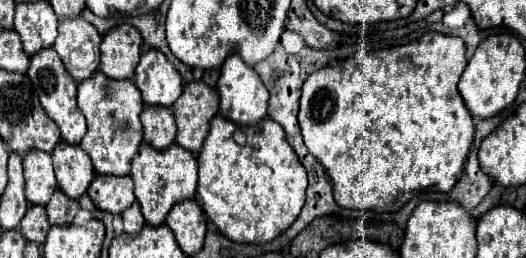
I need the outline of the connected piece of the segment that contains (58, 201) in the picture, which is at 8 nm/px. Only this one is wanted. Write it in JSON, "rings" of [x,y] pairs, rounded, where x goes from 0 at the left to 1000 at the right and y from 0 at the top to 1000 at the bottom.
{"rings":[[[114,729],[103,736],[103,752],[99,752],[99,767],[95,767],[91,798],[87,798],[95,868],[129,868],[129,860],[141,853],[148,814],[152,814],[148,775],[129,767]]]}

